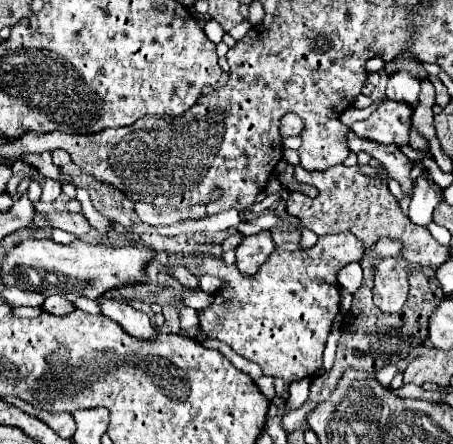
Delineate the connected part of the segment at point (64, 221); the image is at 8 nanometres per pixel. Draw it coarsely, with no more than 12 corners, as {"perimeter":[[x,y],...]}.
{"perimeter":[[34,212],[34,224],[62,228],[76,236],[90,230],[84,214]]}

